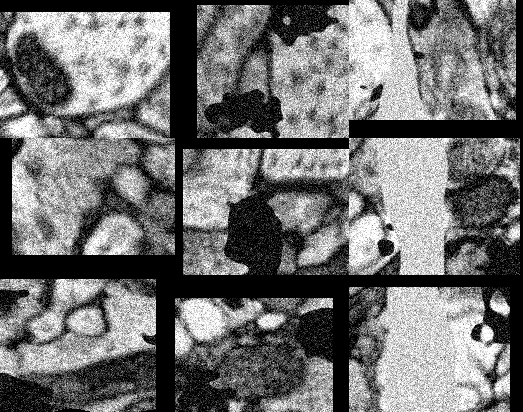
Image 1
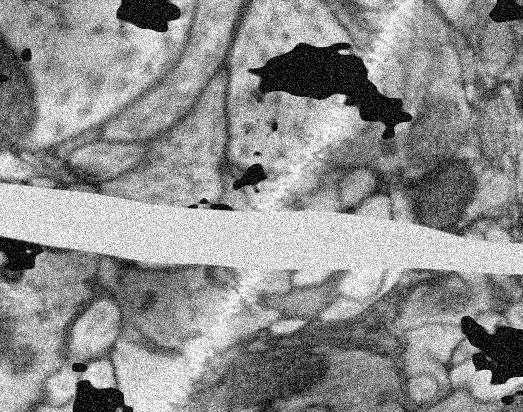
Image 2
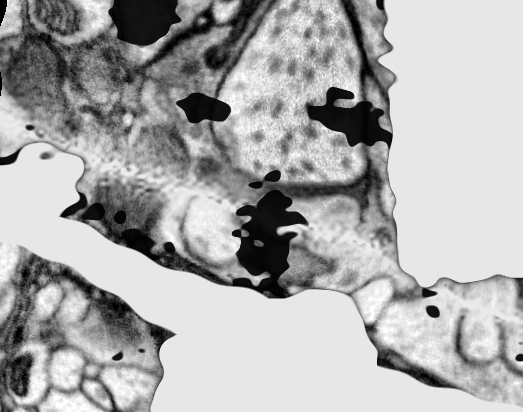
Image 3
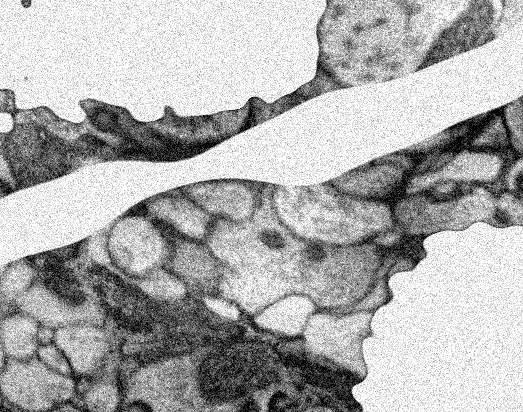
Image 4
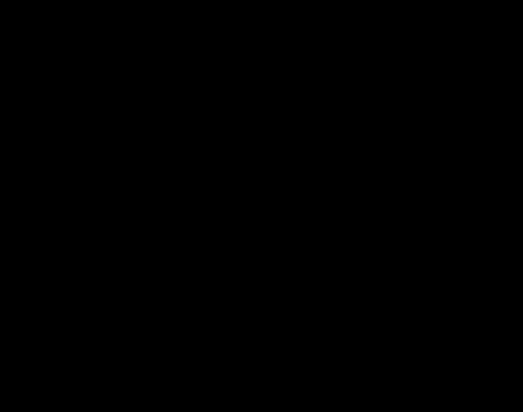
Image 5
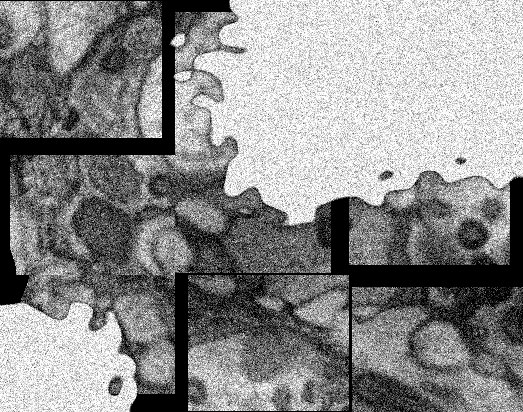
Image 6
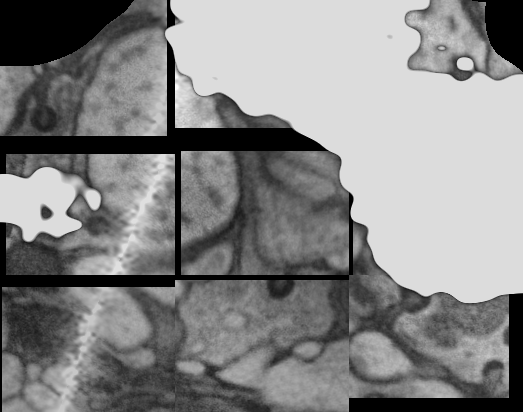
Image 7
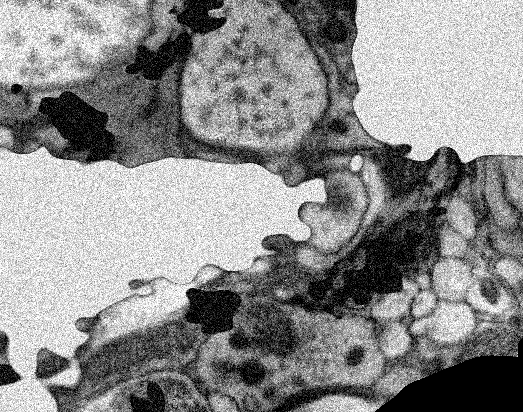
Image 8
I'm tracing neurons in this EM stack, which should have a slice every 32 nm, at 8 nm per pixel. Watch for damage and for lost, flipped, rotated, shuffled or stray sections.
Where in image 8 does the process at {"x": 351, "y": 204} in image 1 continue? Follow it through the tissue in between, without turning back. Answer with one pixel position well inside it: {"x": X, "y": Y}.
{"x": 253, "y": 78}

